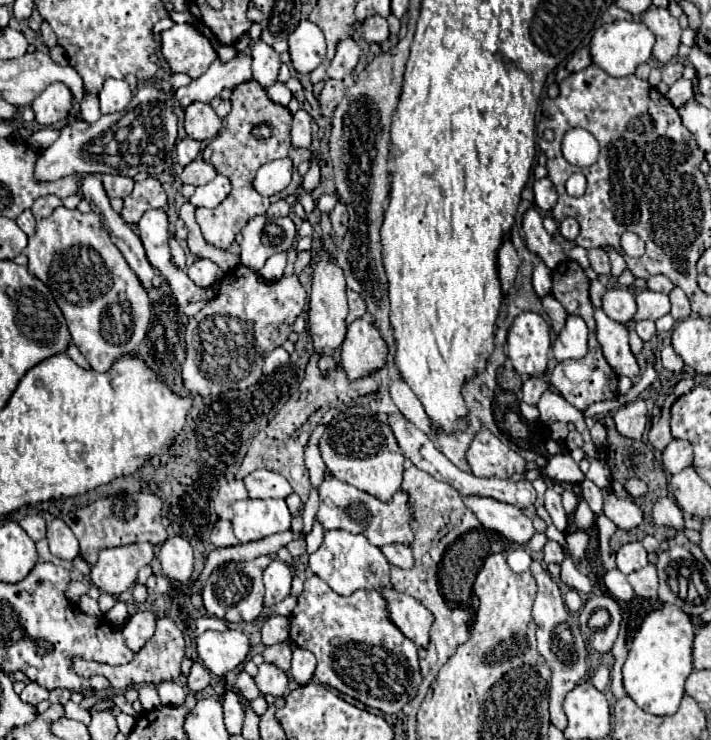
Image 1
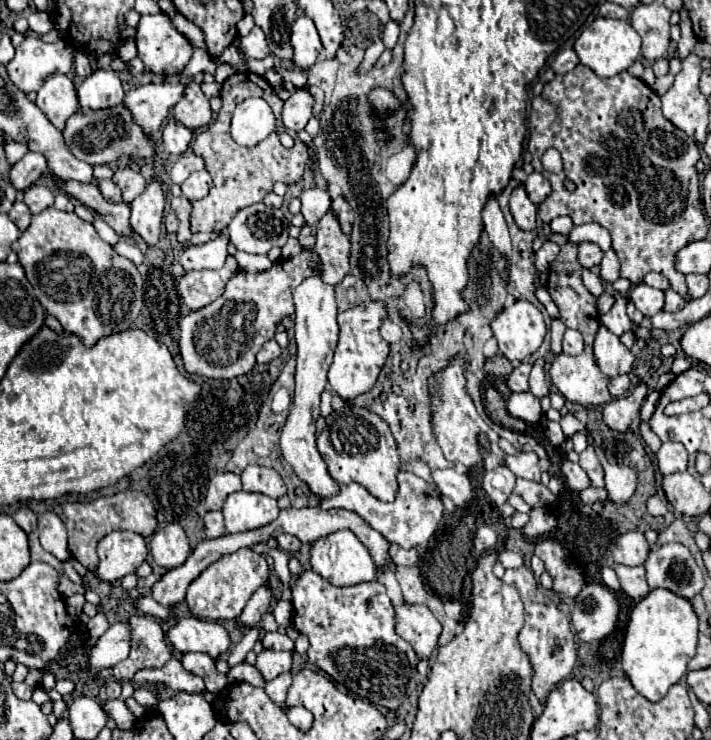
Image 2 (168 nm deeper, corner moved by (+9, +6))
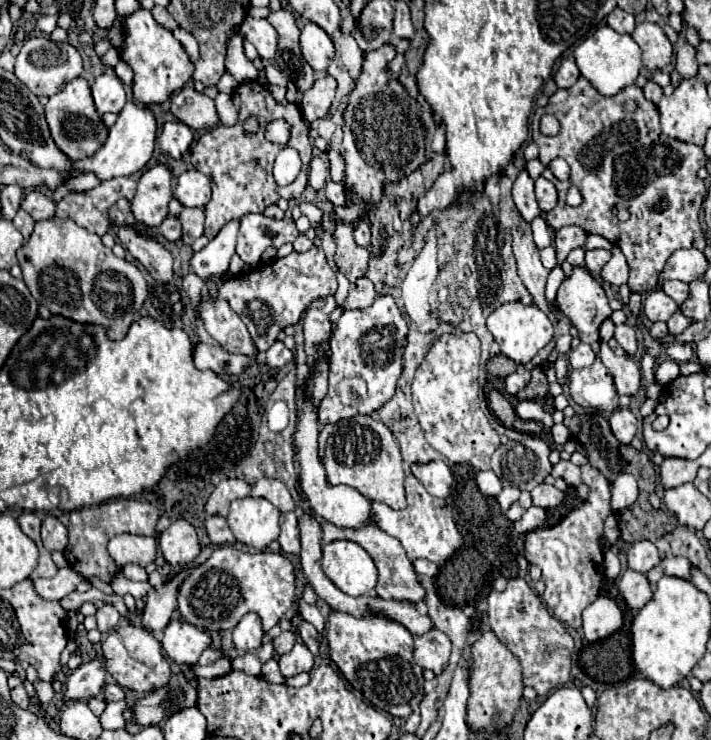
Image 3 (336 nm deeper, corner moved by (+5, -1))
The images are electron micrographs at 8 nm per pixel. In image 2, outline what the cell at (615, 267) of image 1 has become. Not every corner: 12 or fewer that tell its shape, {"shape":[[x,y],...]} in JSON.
{"shape":[[580,224],[570,242],[594,242],[606,252],[610,234],[600,224]]}

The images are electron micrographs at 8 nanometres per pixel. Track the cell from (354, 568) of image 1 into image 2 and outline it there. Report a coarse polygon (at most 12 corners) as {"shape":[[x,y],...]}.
{"shape":[[350,530],[310,548],[314,572],[334,586],[376,580],[370,552]]}

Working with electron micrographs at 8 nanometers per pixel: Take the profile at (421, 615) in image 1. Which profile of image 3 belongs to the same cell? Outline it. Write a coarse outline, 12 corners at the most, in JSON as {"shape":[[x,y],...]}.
{"shape":[[432,627],[414,639],[414,663],[442,673],[448,635]]}

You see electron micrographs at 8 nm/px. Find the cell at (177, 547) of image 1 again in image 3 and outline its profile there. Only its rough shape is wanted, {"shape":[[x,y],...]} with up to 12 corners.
{"shape":[[184,519],[158,535],[172,567],[200,553],[196,529]]}

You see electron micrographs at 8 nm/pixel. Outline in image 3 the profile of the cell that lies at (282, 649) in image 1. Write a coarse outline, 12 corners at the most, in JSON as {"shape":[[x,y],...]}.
{"shape":[[282,633],[272,641],[278,655],[288,653],[296,643],[296,633]]}

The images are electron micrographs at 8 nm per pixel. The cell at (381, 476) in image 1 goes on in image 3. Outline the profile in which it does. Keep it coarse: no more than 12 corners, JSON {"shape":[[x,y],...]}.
{"shape":[[370,415],[320,429],[330,485],[406,507],[402,453]]}

